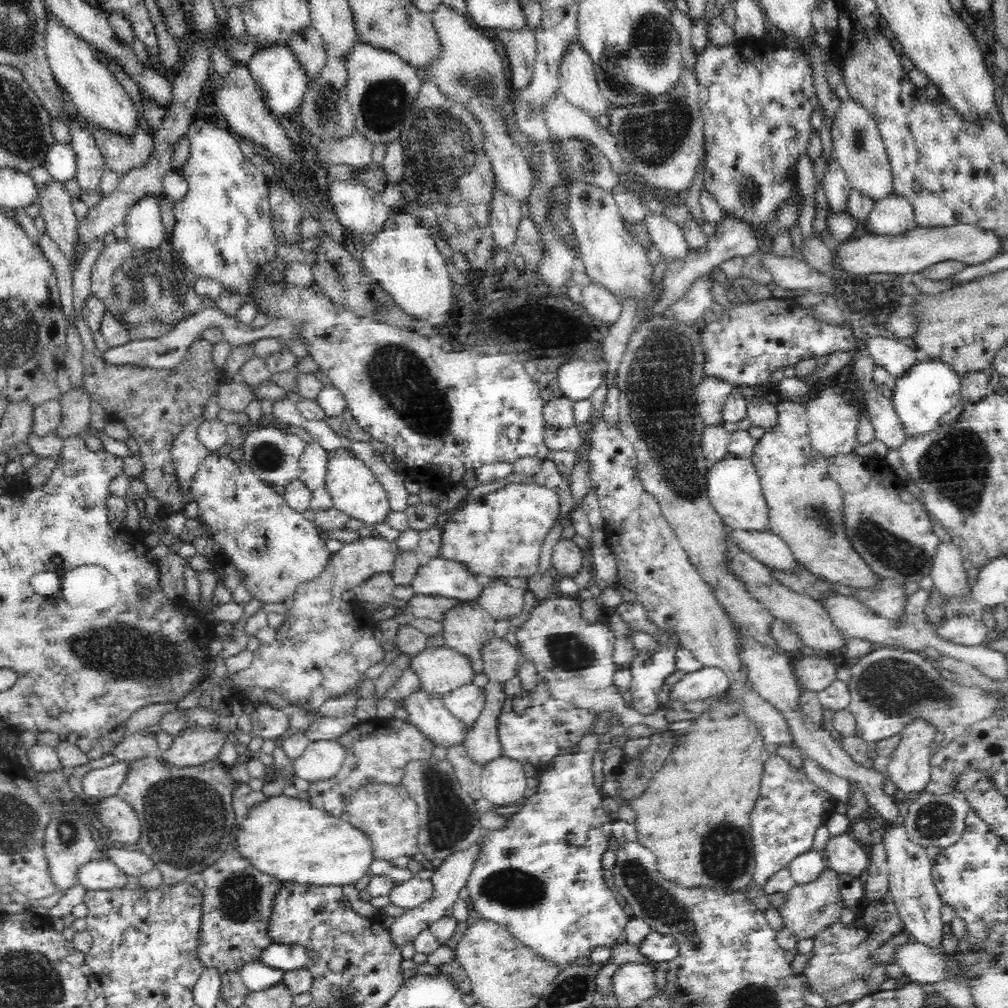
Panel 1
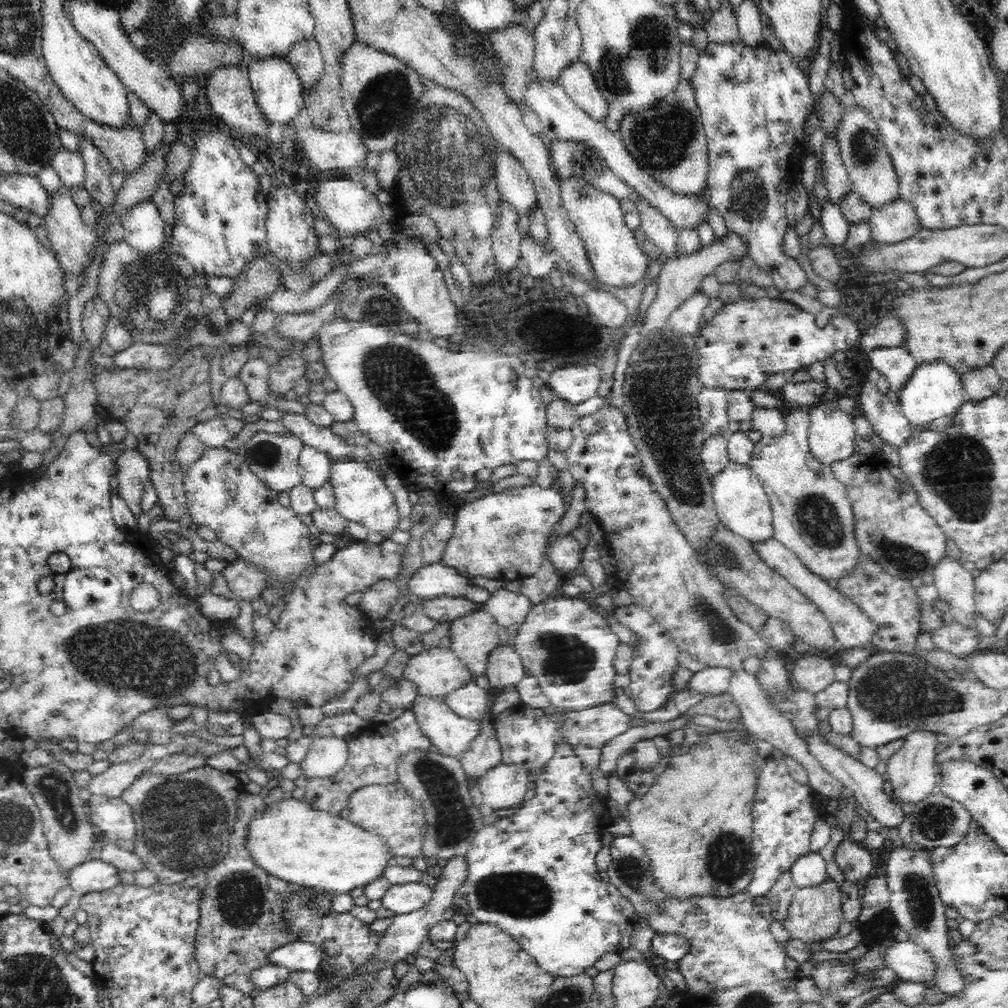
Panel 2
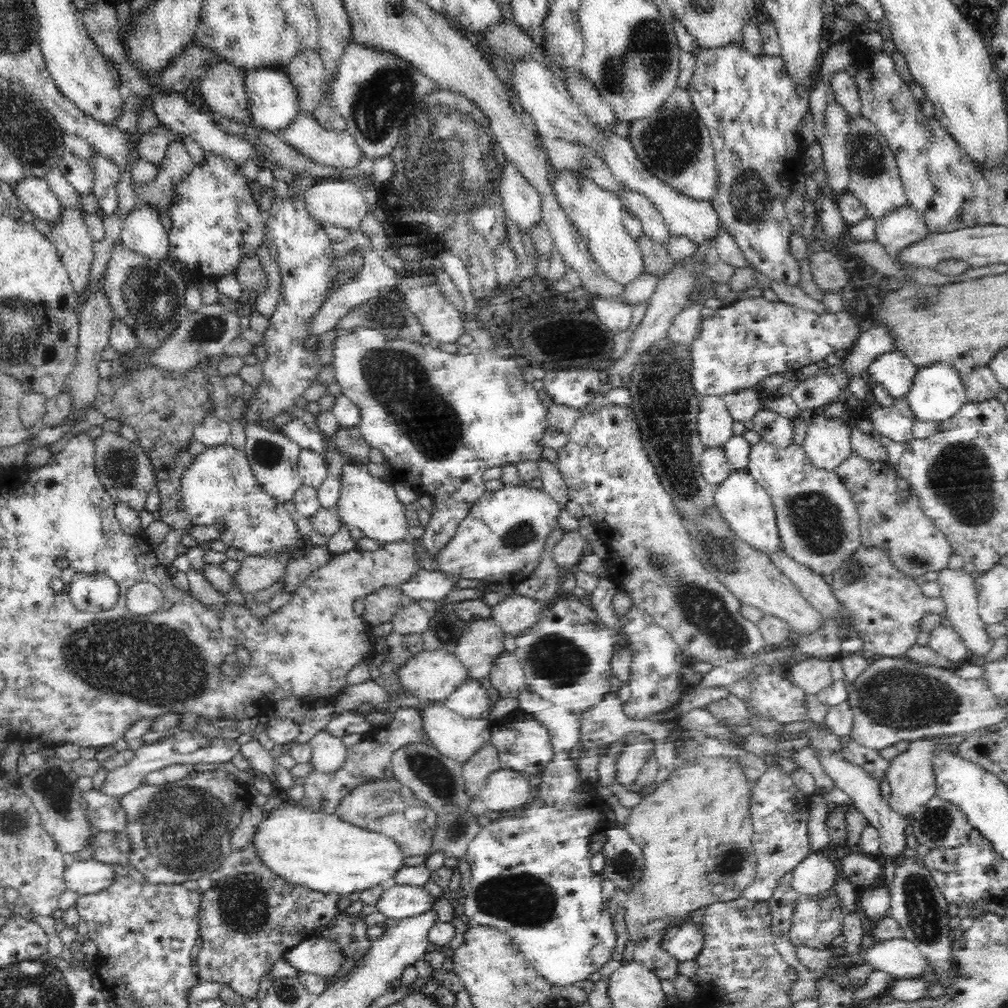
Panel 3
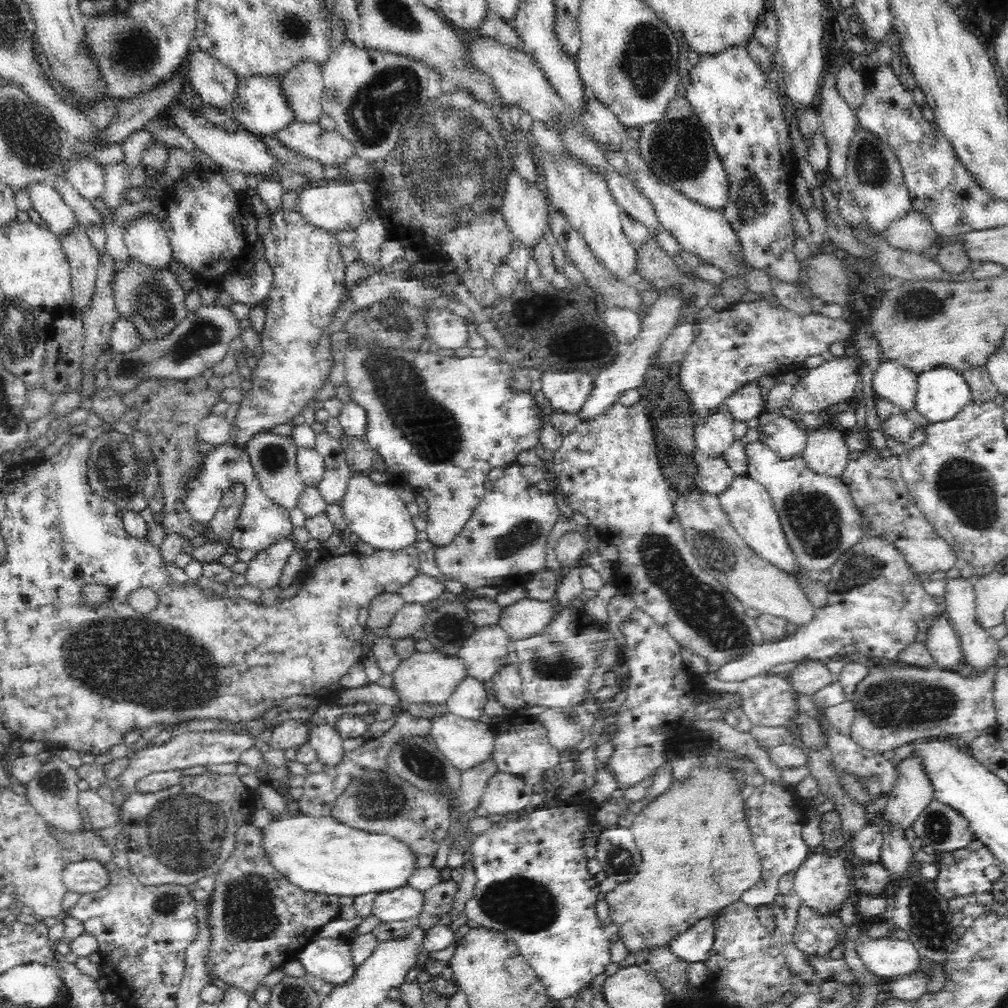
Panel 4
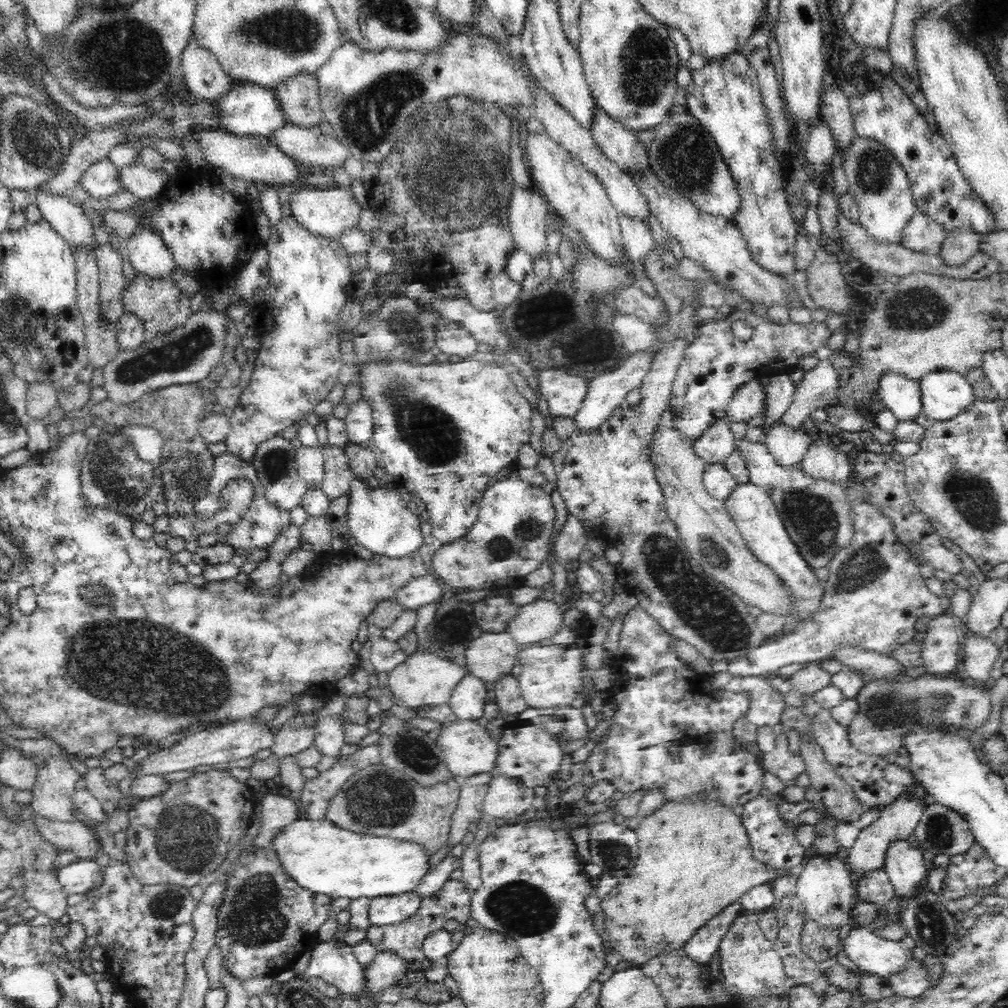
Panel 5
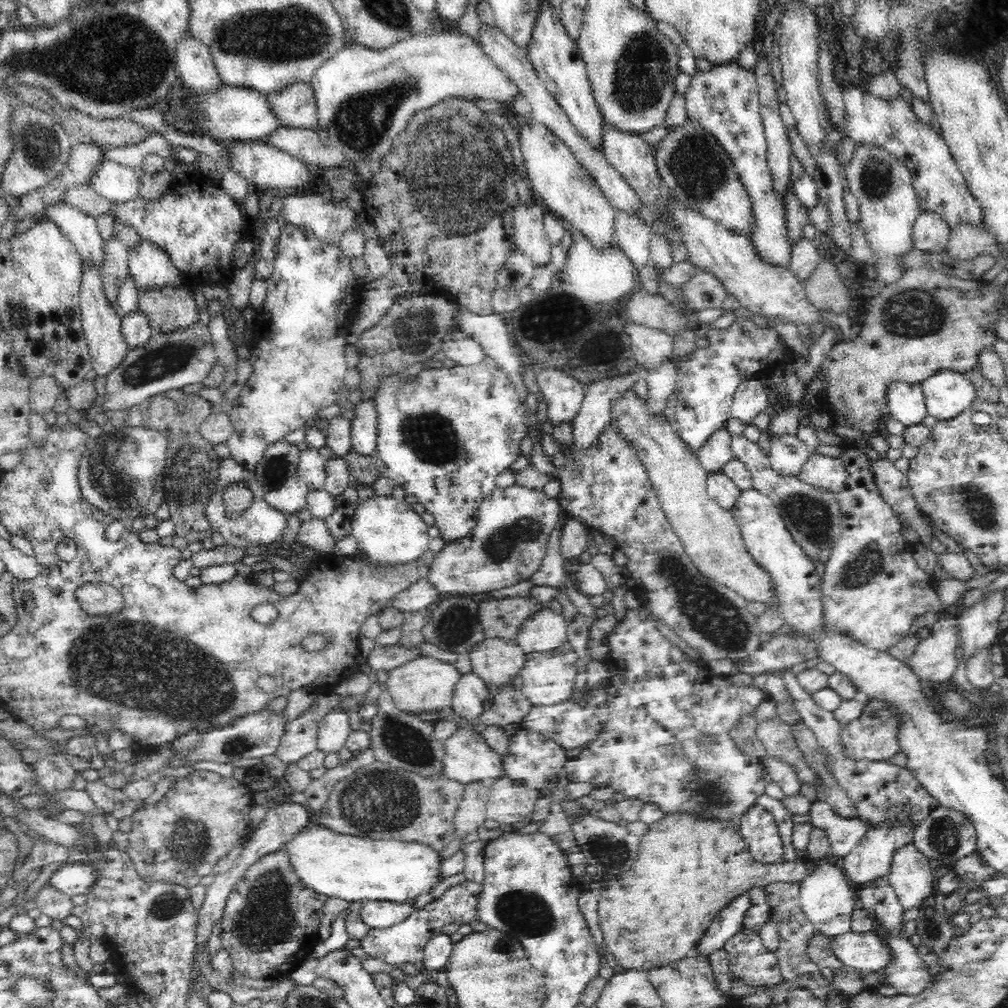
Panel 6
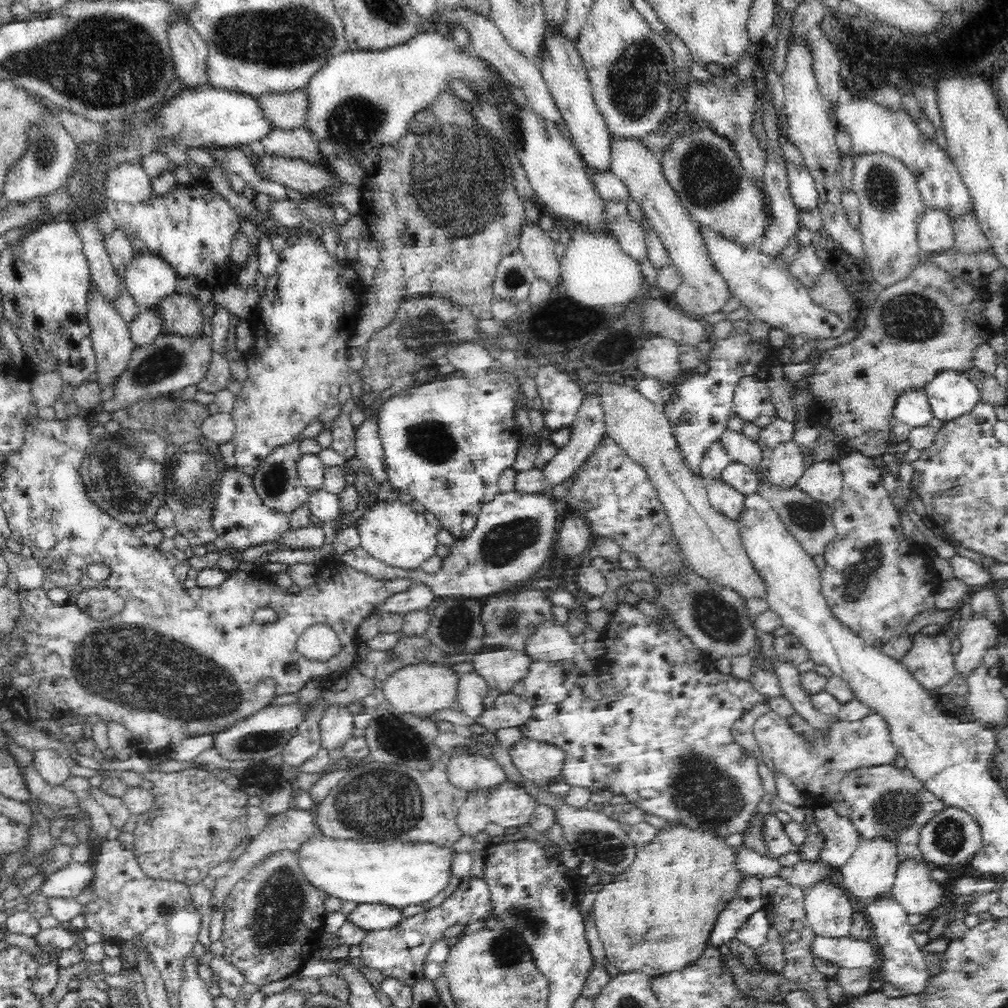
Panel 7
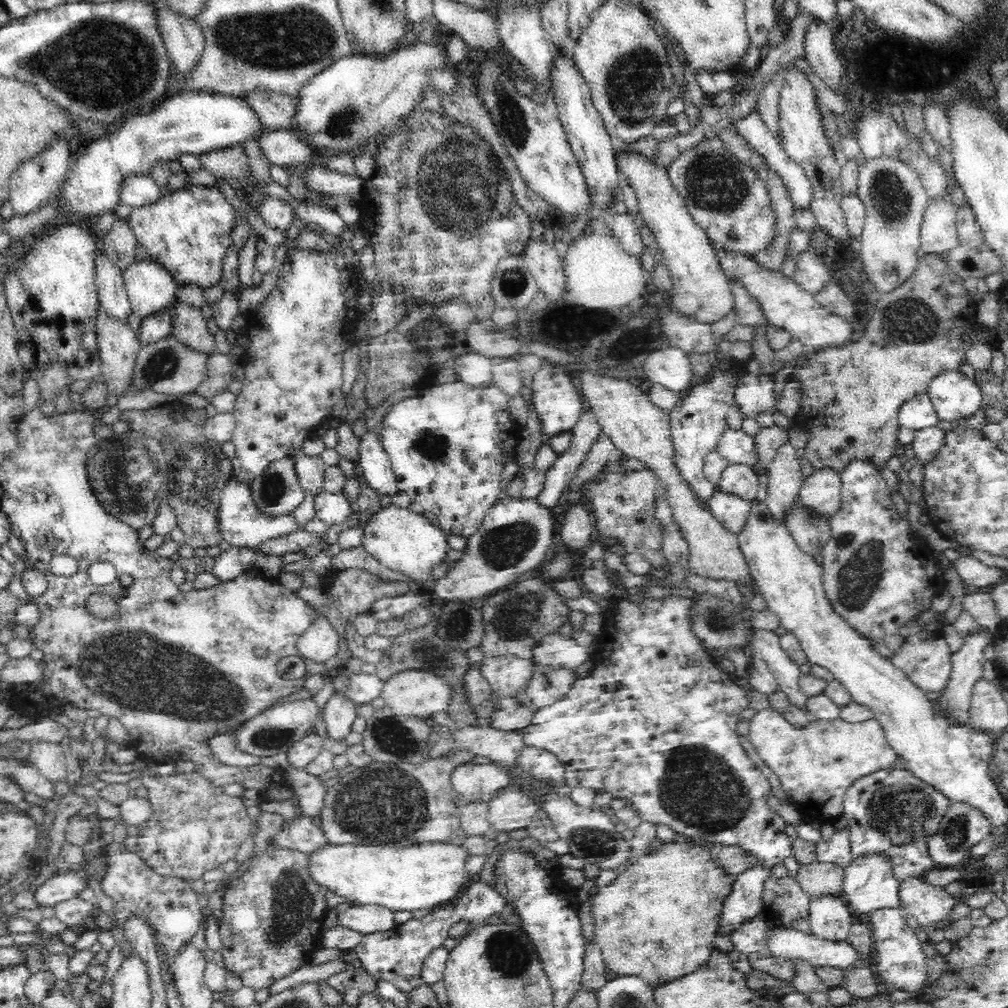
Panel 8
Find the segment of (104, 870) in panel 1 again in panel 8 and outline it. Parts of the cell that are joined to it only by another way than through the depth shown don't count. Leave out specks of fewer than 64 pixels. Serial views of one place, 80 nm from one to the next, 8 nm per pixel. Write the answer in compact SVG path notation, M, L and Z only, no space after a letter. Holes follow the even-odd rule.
M83 869L67 871L64 874L56 873L35 892L38 906L54 908L60 902L76 898L87 886L86 876L88 875Z

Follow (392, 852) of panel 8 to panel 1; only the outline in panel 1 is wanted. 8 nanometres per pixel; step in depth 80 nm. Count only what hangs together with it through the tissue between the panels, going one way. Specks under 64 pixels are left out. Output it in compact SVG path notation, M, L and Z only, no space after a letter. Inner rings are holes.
M276 795L268 797L262 804L252 808L248 818L244 820L236 835L236 845L240 853L258 870L273 876L285 883L310 884L320 887L352 886L360 882L364 876L372 875L372 862L377 860L375 844L367 832L352 826L341 816L337 817L312 805L298 797Z

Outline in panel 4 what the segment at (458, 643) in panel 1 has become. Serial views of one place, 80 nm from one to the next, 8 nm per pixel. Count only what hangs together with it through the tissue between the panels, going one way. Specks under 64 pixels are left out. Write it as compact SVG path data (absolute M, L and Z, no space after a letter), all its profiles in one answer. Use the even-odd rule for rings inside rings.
M500 626L477 627L457 653L467 675L481 681L492 680L496 672L509 664L510 640L508 633Z

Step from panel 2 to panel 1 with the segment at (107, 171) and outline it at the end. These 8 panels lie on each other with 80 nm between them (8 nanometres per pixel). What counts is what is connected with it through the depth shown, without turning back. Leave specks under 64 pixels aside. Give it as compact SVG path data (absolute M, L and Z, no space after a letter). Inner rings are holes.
M72 120L67 126L73 135L72 150L78 159L78 170L76 170L75 177L80 190L89 193L94 192L103 198L104 192L100 192L98 186L102 180L102 172L106 172L105 158L90 133L80 129L80 124L76 124L76 120Z

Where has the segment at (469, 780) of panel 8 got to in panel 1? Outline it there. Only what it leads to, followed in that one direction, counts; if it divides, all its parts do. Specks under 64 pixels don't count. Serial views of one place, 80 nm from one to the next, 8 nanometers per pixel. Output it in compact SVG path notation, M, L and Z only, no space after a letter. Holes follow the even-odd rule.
M418 691L404 700L404 709L412 723L434 744L447 750L464 745L469 730L462 719L445 707L442 697Z

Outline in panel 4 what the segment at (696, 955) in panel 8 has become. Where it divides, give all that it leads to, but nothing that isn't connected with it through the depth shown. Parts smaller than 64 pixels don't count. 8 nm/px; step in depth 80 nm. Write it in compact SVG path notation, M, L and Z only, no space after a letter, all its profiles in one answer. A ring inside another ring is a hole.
M716 768L714 772L702 772L702 774L696 778L696 784L688 784L688 788L676 788L676 786L674 786L674 790L670 790L668 794L664 794L664 796L656 798L654 802L650 802L650 804L641 807L641 811L636 815L636 818L634 818L630 830L633 832L637 847L640 849L641 863L637 871L628 880L625 880L623 883L618 883L612 891L605 894L604 902L606 902L608 908L610 908L607 923L612 923L616 926L620 942L626 946L628 954L634 956L635 959L645 953L653 952L655 949L670 947L678 939L678 936L686 934L694 924L698 924L698 922L704 920L704 918L714 916L714 914L719 913L722 908L726 908L726 906L730 906L730 904L741 900L744 892L750 890L750 888L762 880L762 863L753 847L753 840L751 839L751 832L749 831L748 821L746 819L746 808L744 808L745 801L741 796L736 796L732 790L736 790L739 794L739 788L737 788L737 784L733 782L733 778L729 776L729 772L727 772L725 768Z

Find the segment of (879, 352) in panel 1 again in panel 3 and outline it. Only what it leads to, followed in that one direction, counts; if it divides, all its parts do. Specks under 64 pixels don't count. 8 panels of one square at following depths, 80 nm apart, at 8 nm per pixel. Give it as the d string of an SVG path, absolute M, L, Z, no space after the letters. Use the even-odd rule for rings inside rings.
M889 350L870 364L868 381L882 387L890 398L906 402L917 370L903 354Z

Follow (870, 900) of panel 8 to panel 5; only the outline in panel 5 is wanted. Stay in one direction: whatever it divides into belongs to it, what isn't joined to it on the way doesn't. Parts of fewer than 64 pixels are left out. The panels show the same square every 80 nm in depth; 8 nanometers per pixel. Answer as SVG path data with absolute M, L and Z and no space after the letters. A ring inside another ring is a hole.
M916 779L916 792L912 794L912 798L902 796L894 804L884 808L879 817L868 828L864 828L860 832L854 846L843 856L855 880L863 879L864 876L868 876L876 870L883 870L888 848L896 842L904 842L904 840L907 841L912 838L912 833L918 826L924 812L923 798L926 796L928 796L927 792L924 791L924 787Z

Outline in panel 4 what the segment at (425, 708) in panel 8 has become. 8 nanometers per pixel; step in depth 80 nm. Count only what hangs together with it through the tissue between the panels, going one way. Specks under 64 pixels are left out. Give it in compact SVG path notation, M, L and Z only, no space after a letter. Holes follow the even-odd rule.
M415 652L402 659L391 676L391 687L402 702L408 704L445 705L458 683L467 675L464 663L455 656L437 652Z

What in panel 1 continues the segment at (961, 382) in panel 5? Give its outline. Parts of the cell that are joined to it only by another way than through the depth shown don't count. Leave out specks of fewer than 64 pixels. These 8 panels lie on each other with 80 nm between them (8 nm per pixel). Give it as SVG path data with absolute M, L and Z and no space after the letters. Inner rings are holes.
M920 359L902 378L896 380L892 403L904 423L907 435L925 435L940 425L940 419L958 406L961 398L961 378L945 362Z

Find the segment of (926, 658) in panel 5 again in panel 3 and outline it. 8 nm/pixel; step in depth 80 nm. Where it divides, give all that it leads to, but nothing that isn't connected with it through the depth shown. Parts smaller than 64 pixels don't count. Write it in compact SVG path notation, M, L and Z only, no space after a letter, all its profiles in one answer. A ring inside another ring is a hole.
M945 621L929 633L927 645L936 651L936 654L940 654L958 665L965 661L968 654L967 648L961 641L960 635Z

